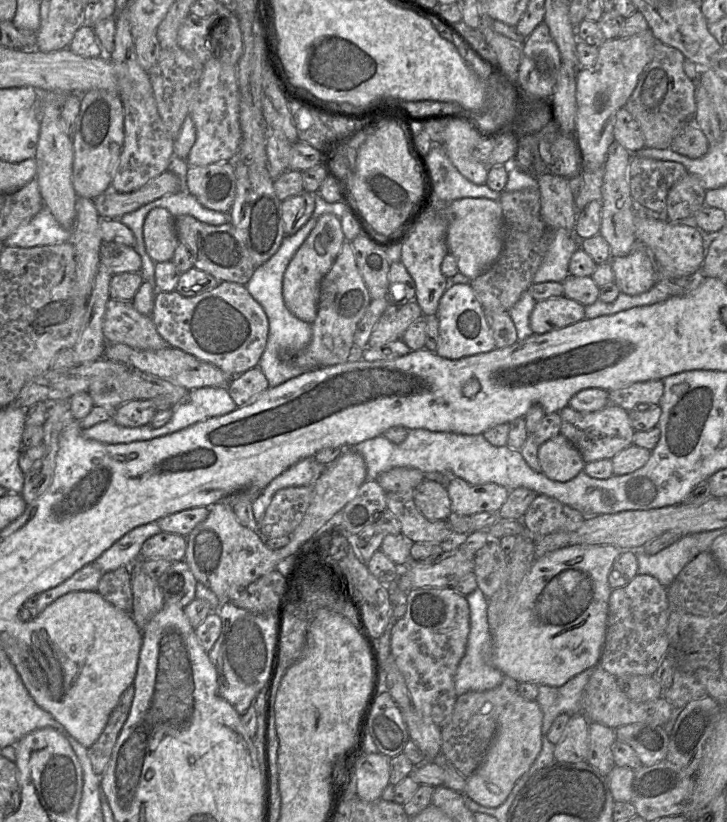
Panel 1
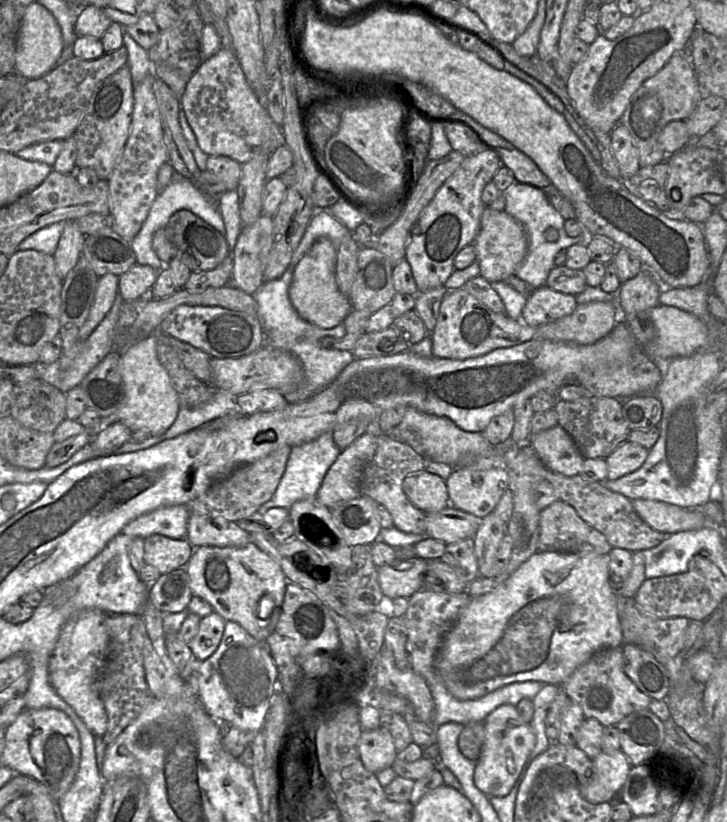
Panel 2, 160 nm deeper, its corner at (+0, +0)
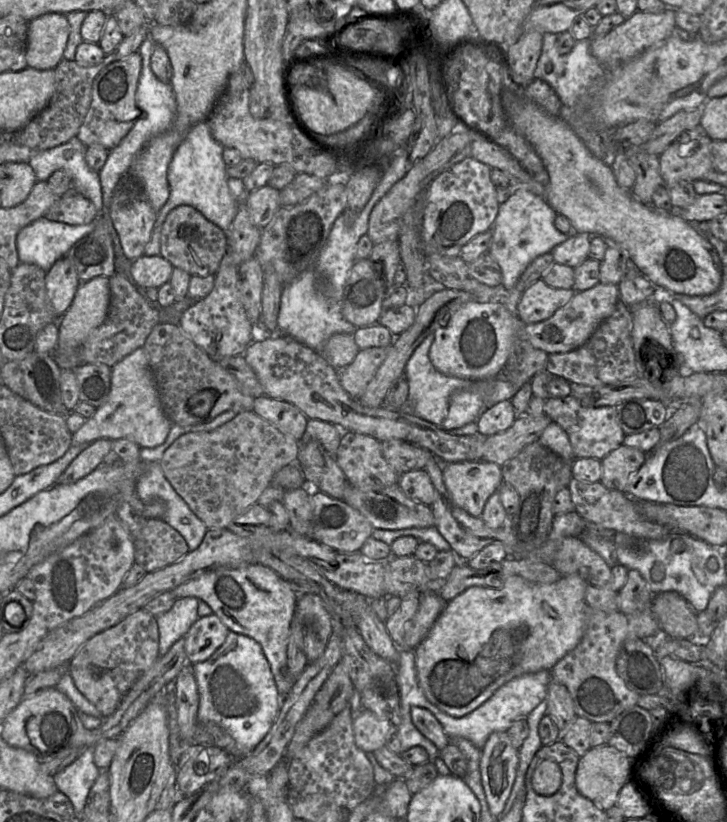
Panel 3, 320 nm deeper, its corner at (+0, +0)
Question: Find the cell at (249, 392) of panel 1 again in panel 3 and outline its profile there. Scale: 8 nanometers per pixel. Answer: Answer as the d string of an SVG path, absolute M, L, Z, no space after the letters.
M262 395L254 399L253 411L282 433L302 440L308 418L293 404Z

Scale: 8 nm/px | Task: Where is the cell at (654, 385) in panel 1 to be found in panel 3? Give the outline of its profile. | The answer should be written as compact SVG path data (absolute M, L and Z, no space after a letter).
M620 300L613 313L596 328L583 345L566 353L548 354L545 370L569 383L586 386L613 385L637 377L638 369L631 337L631 309Z

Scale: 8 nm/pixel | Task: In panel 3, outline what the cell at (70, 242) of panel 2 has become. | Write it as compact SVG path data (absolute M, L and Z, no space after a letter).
M67 255L53 264L46 274L45 285L56 316L62 317L70 308L80 284L76 268Z

